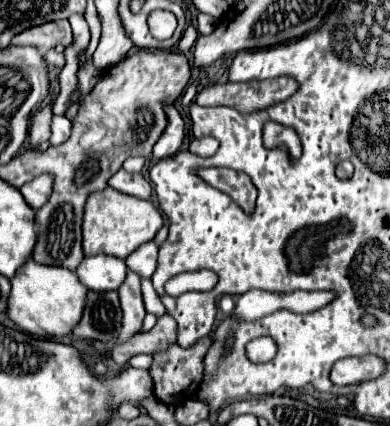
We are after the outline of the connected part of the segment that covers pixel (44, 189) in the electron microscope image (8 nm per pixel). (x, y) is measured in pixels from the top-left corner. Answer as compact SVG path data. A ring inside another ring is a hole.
M41 174L35 180L27 182L25 186L21 186L21 194L27 200L27 204L33 210L39 210L51 196L51 188L53 188L53 176L51 174Z

